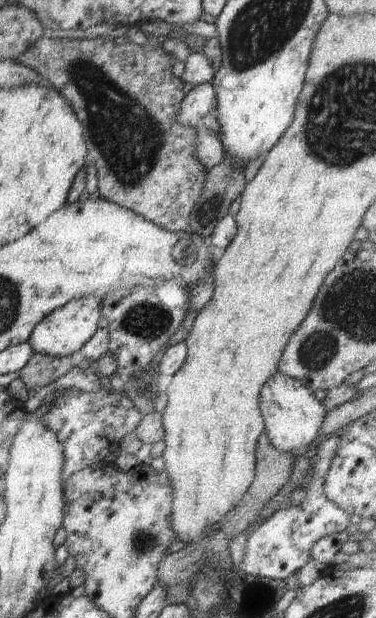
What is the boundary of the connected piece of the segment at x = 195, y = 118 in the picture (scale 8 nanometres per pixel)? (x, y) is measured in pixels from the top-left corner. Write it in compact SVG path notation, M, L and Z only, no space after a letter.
M211 82L195 86L182 101L180 111L178 111L178 123L193 127L201 125L202 119L208 113L216 117L216 99L216 93Z

